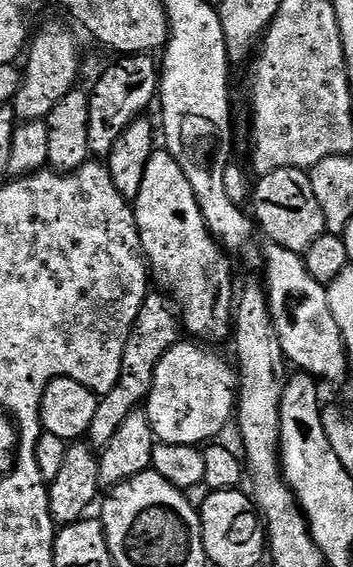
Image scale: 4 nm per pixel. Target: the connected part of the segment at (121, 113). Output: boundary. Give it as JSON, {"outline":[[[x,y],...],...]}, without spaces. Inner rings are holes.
{"outline":[[[133,53],[120,56],[104,71],[95,85],[95,90],[90,90],[91,107],[89,111],[89,147],[96,158],[106,158],[113,151],[113,145],[125,131],[125,127],[132,125],[134,121],[140,120],[143,113],[150,107],[151,101],[156,100],[161,80],[161,65],[152,54]]]}

